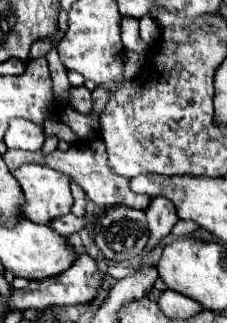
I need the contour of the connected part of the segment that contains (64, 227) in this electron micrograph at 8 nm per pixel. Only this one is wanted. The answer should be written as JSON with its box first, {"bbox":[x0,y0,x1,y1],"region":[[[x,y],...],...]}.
{"bbox":[50,213,92,235],"region":[[[68,213],[68,215],[60,217],[60,219],[54,219],[54,221],[50,223],[50,227],[52,227],[54,231],[58,231],[60,235],[72,235],[72,233],[82,231],[90,221],[92,221],[92,217],[76,217],[76,215]]]}

